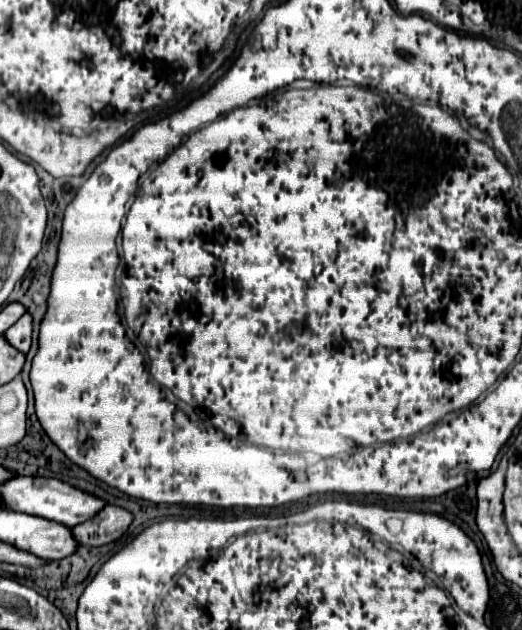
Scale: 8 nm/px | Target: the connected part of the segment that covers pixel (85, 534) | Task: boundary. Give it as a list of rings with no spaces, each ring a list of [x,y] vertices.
[[[106,505],[98,515],[88,519],[86,523],[76,525],[74,537],[80,545],[106,545],[120,539],[130,527],[134,515],[122,507]]]

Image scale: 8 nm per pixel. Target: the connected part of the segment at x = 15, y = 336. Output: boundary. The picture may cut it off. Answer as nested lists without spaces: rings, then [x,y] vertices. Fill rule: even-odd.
[[[30,313],[22,315],[22,319],[18,319],[18,323],[12,325],[4,335],[10,343],[14,343],[16,349],[28,353],[32,345],[32,315]]]

